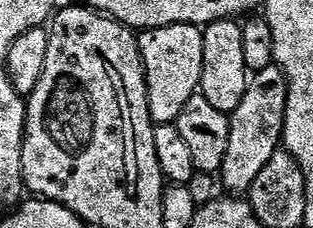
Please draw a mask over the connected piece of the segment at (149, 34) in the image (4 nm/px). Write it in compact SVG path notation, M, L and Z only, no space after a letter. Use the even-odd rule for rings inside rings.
M168 25L146 29L140 34L141 62L145 65L145 82L149 88L149 113L154 122L176 122L179 111L201 88L204 32L196 25Z

